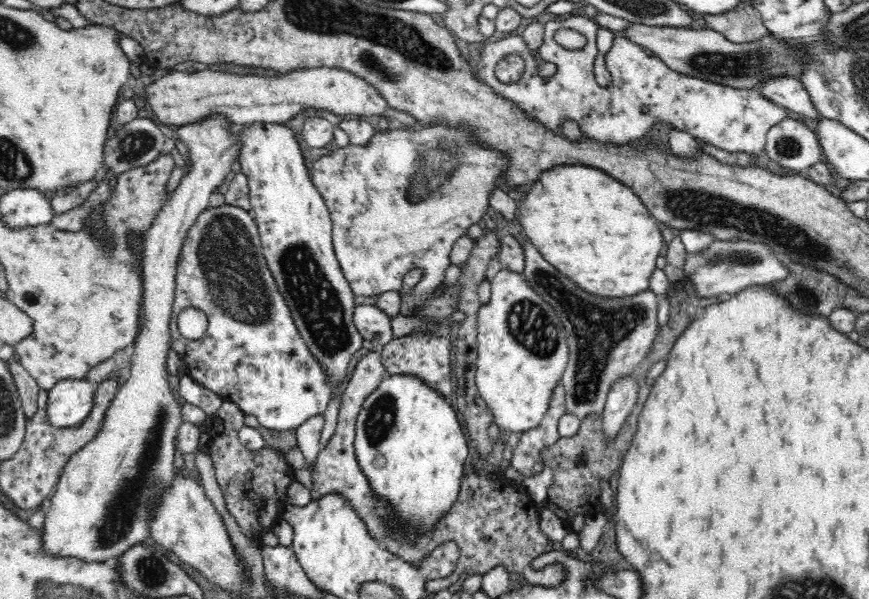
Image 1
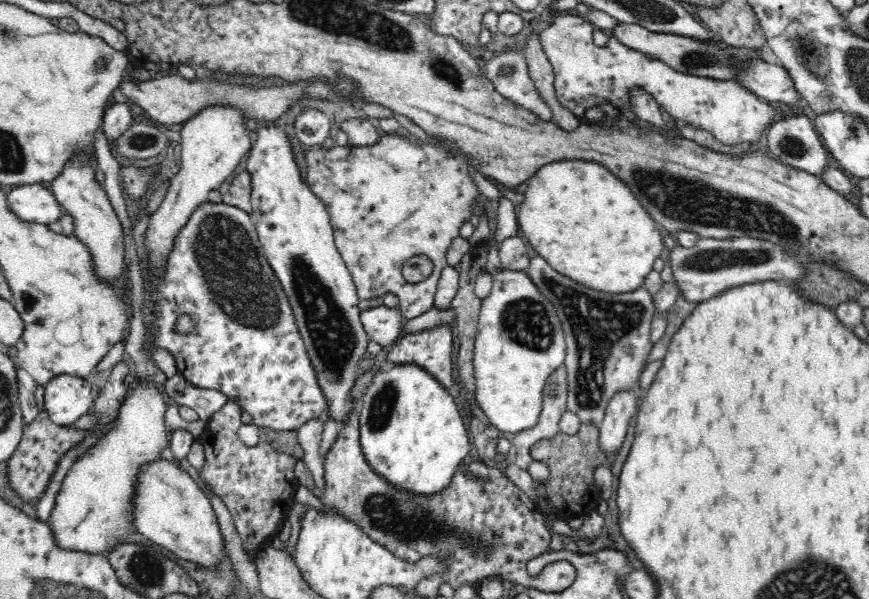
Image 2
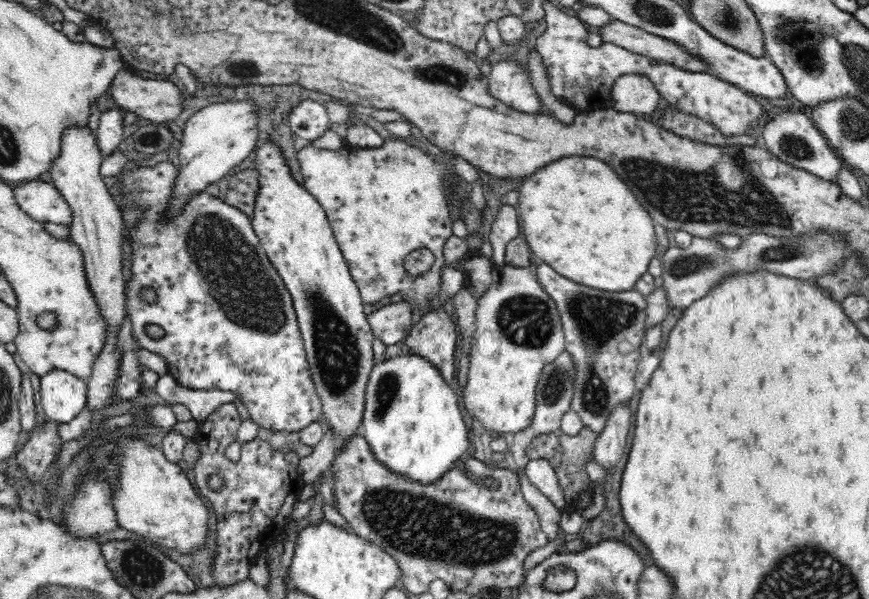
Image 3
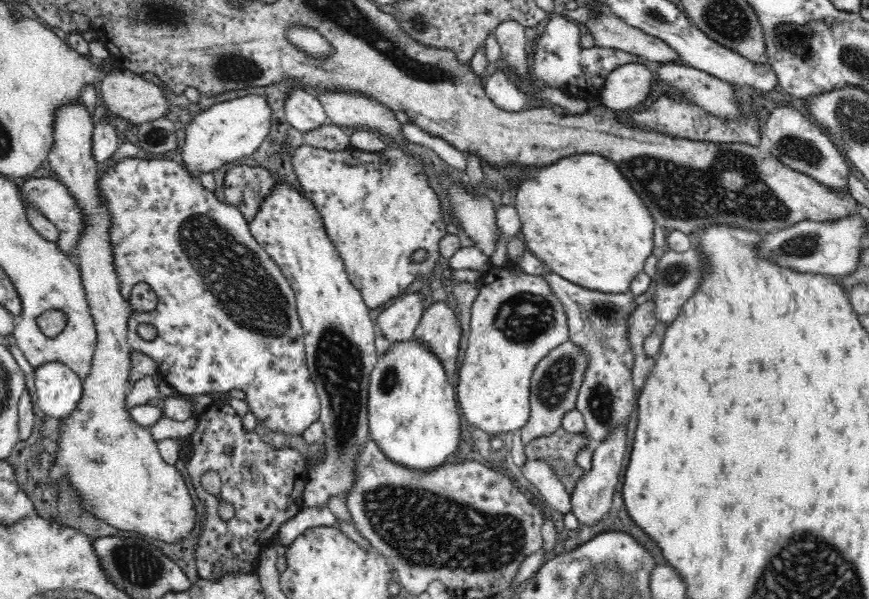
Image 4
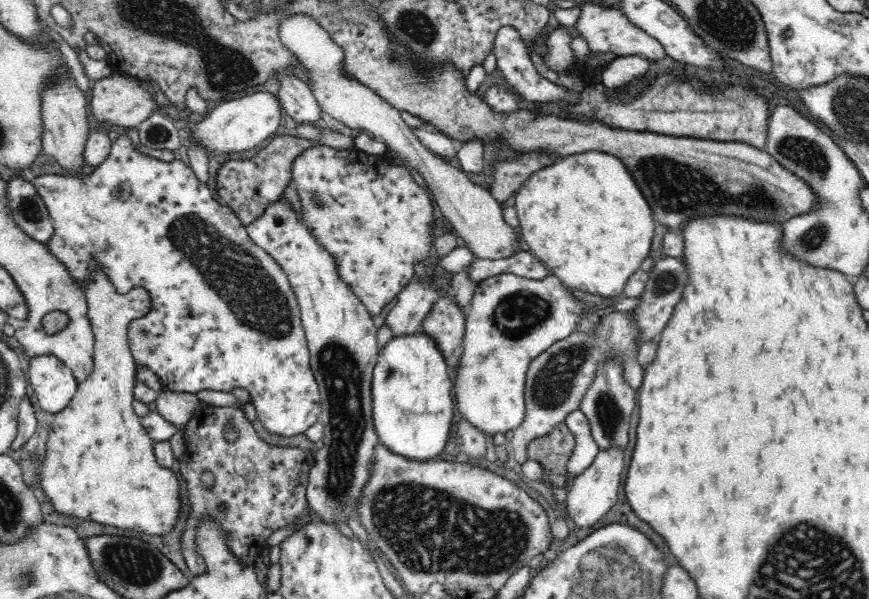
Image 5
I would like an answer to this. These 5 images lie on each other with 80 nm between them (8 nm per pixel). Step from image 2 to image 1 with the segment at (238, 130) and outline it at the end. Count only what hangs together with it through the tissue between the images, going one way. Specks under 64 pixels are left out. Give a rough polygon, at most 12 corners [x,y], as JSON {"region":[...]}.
{"region":[[226,117],[146,230],[144,327],[96,436],[44,504],[43,549],[112,561],[174,478],[167,369],[186,232],[239,160]]}

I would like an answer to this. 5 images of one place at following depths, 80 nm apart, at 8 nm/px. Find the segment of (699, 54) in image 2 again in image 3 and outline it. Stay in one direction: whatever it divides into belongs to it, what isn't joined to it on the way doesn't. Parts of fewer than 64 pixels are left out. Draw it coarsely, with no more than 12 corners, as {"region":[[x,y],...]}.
{"region":[[610,18],[594,30],[616,44],[682,70],[708,72],[680,45]]}

